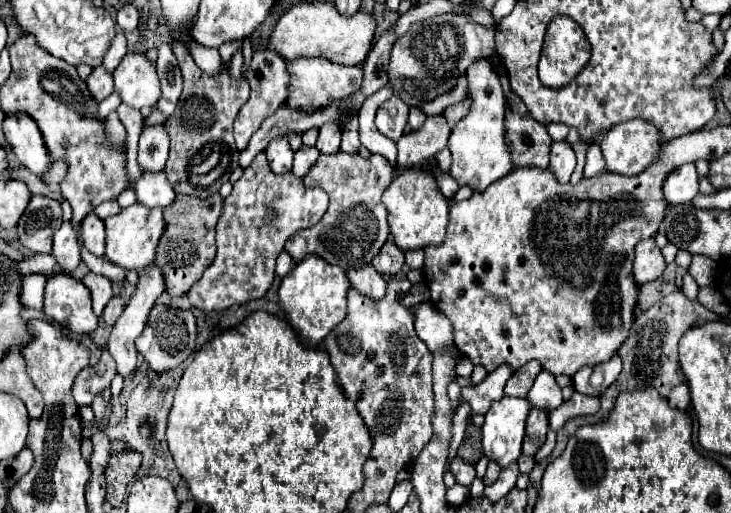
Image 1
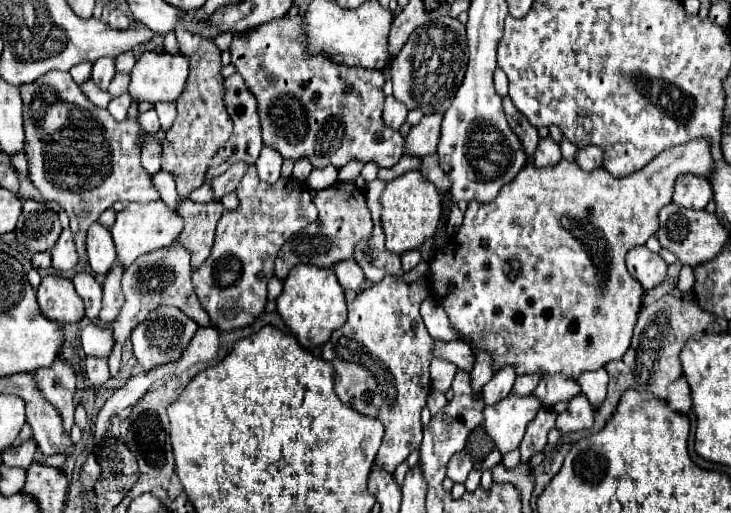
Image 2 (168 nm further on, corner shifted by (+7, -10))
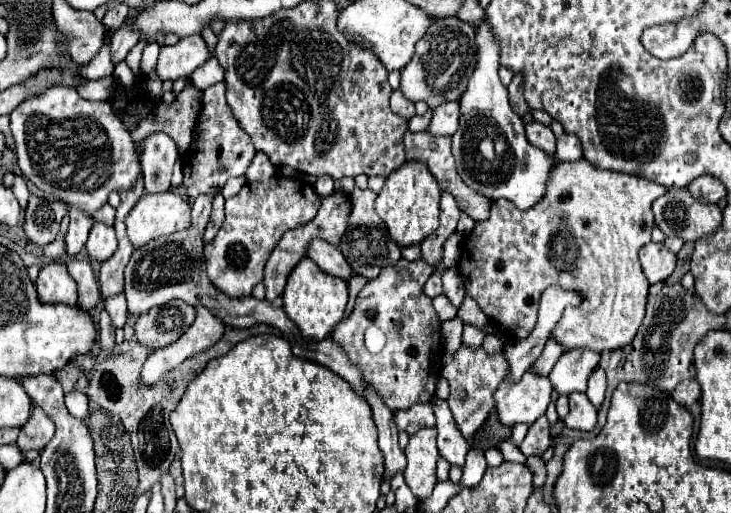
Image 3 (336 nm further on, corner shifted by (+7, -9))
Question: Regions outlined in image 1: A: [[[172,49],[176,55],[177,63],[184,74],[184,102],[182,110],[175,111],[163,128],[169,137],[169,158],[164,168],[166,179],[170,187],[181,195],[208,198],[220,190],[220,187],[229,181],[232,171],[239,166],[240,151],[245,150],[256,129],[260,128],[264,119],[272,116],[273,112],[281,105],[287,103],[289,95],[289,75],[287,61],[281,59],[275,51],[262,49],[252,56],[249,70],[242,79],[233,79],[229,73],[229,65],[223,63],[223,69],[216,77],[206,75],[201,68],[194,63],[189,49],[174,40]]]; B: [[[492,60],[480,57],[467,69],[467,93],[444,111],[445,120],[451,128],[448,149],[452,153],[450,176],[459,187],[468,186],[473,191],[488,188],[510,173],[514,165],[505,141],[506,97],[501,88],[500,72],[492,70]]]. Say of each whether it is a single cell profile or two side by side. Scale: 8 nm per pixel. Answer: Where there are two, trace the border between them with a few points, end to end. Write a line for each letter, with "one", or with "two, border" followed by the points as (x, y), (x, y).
A: two, border (245, 75), (249, 85), (249, 94), (232, 122), (234, 145), (239, 151)
B: two, border (468, 92), (468, 109), (462, 119), (451, 129)

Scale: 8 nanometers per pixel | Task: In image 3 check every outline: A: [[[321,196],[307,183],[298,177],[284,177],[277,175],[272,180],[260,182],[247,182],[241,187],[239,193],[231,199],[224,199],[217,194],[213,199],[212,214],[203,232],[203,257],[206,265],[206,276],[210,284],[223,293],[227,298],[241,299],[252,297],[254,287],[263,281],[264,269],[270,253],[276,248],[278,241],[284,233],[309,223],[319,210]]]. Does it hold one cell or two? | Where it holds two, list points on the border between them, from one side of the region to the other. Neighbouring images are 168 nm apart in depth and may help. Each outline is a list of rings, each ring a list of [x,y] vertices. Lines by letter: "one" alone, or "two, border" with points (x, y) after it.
A: two, border (225, 199), (222, 223), (214, 237), (204, 244)

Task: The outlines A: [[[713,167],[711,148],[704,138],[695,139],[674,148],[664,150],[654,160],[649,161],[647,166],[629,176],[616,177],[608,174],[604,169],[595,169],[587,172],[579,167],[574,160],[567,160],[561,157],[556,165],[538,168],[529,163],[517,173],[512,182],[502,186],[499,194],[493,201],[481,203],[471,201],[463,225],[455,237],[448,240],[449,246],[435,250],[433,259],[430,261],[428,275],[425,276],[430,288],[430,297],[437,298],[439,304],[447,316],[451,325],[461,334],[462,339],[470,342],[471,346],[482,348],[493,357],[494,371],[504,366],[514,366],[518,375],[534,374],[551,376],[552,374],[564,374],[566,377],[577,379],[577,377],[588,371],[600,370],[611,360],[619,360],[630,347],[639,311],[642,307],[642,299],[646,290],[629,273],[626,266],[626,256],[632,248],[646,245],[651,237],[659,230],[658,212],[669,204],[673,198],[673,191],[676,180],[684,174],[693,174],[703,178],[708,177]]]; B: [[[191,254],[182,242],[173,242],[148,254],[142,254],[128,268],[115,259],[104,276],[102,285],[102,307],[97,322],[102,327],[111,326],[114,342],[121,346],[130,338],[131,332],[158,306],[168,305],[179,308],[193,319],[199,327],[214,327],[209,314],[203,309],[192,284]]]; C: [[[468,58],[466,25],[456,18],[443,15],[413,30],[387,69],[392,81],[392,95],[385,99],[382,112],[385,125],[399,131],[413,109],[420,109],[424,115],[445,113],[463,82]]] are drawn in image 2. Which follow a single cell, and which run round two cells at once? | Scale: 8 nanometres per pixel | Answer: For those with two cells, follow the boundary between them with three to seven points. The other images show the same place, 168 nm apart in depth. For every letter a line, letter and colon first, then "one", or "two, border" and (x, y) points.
A: one
B: two, border (125, 268), (121, 274), (123, 300), (112, 325)
C: two, border (391, 95), (400, 102), (409, 111)

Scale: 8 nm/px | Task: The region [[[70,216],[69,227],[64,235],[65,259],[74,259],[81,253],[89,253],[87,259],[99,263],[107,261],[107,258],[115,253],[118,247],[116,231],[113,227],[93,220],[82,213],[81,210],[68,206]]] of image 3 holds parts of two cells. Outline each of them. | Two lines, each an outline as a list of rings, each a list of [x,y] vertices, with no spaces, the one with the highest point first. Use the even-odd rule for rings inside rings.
[[[68,206],[70,216],[69,227],[64,235],[64,248],[66,252],[65,259],[74,259],[79,257],[86,248],[86,242],[93,226],[93,216],[89,217],[82,213],[81,210]]]
[[[94,221],[84,251],[85,254],[89,253],[86,255],[87,259],[103,263],[112,253],[115,253],[117,247],[118,239],[116,239],[116,231],[113,230],[113,227]]]

